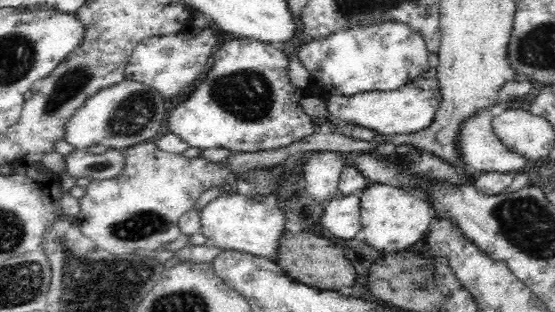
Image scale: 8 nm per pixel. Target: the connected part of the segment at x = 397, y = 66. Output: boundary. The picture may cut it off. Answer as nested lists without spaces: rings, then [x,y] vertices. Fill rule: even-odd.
[[[378,24],[377,26],[360,26],[359,28],[351,29],[351,31],[340,32],[335,35],[335,37],[330,36],[327,40],[324,41],[315,41],[309,40],[307,43],[301,45],[297,49],[297,58],[301,61],[307,70],[311,73],[312,82],[317,85],[322,85],[327,89],[327,93],[329,95],[338,95],[338,96],[347,96],[351,97],[356,93],[361,92],[370,92],[373,90],[392,90],[405,85],[405,83],[409,83],[409,81],[413,81],[417,75],[421,75],[421,73],[425,73],[427,69],[429,69],[429,50],[427,48],[426,42],[423,40],[423,37],[416,32],[413,32],[407,25],[404,24]]]

